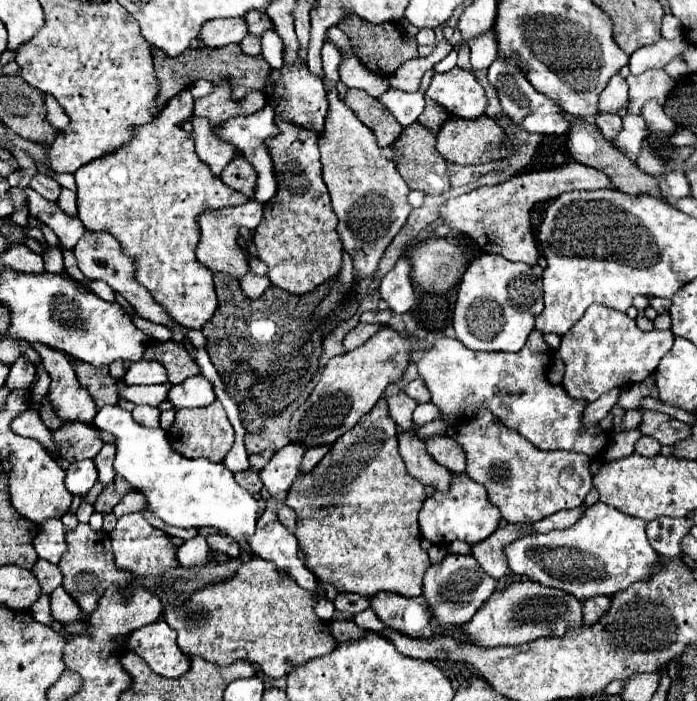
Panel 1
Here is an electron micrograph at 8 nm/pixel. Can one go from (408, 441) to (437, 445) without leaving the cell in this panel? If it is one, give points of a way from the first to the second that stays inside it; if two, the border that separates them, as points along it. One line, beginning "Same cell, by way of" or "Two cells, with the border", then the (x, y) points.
Two cells, with the border (422, 440), (425, 443), (425, 452), (437, 464), (444, 466), (454, 475)

